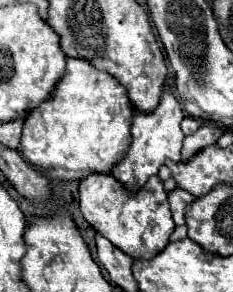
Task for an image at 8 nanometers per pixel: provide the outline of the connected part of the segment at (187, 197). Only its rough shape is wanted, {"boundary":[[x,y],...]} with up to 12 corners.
{"boundary":[[187,190],[169,192],[169,206],[175,224],[185,224],[183,210],[195,198]]}

